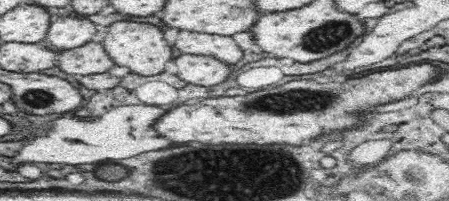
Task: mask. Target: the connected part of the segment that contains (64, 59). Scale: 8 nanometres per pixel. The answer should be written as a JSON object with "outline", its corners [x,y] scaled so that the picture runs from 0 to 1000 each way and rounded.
{"outline":[[[203,204],[165,244],[136,249],[129,323],[143,363],[176,383],[238,358],[254,338],[256,299],[241,274],[232,219]]]}

